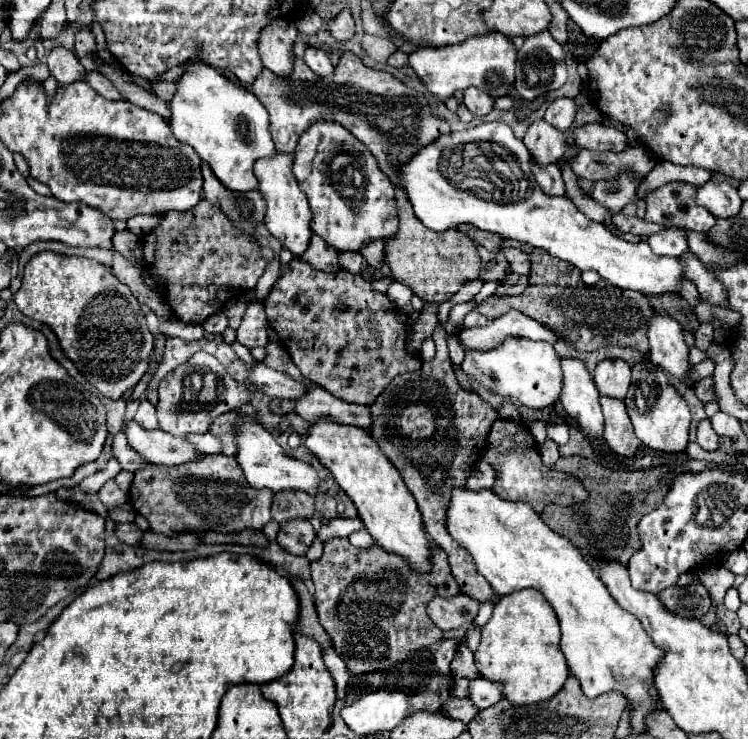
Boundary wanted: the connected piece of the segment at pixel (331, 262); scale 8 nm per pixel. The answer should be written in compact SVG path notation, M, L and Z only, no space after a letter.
M312 234L310 242L308 242L308 250L300 256L300 260L308 262L316 270L326 270L326 268L328 268L328 272L340 270L336 248L334 246L328 246L328 242L324 242L316 234Z

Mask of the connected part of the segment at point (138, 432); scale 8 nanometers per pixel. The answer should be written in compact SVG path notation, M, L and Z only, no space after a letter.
M134 420L126 422L124 434L128 438L128 444L150 464L174 466L202 454L190 442L162 430L146 430Z

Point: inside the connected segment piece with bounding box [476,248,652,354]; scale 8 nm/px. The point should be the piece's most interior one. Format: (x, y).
(592, 316)

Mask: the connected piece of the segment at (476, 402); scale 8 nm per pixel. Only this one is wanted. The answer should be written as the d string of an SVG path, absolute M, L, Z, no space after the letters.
M479 278L466 282L452 300L440 306L440 328L432 336L436 344L434 360L422 364L418 372L396 376L386 386L386 390L370 404L372 426L368 428L370 436L378 442L386 458L400 470L408 490L416 498L418 510L424 520L424 530L448 554L452 576L456 578L458 586L478 598L478 602L490 600L494 596L494 590L476 572L472 556L452 542L444 526L444 508L448 508L448 494L452 486L464 486L472 466L476 464L476 460L480 460L490 426L498 420L498 412L476 392L468 392L458 384L448 356L446 332L442 328L442 322L446 320L452 306L470 302L480 292L483 284Z

